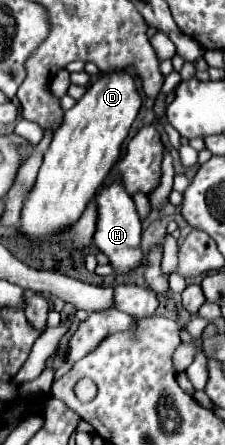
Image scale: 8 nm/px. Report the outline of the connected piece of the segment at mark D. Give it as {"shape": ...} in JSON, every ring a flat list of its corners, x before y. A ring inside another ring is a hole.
{"shape":[[109,71,89,83,87,93,63,115,63,123,55,129,37,181,21,211,21,231,31,241,51,237,81,217,109,169,119,159,121,143,125,141,139,107,141,91,135,77,127,71]]}

